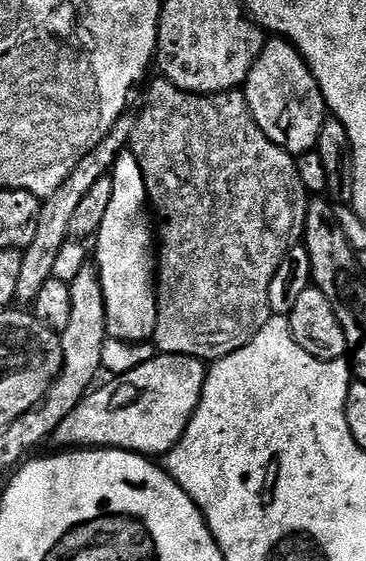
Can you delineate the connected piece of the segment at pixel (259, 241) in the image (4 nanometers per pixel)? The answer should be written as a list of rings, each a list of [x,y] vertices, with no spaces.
[[[156,78],[147,88],[147,101],[143,104],[139,116],[134,117],[135,125],[131,135],[129,150],[141,168],[145,180],[145,190],[150,211],[157,221],[157,326],[153,337],[158,351],[165,356],[191,356],[195,360],[214,362],[241,350],[272,318],[269,306],[269,282],[273,282],[273,274],[277,274],[277,266],[281,266],[281,258],[290,248],[302,241],[303,227],[307,217],[309,194],[297,174],[296,157],[269,139],[257,126],[253,114],[249,110],[249,102],[242,91],[212,92],[200,94],[186,92],[168,80]]]

